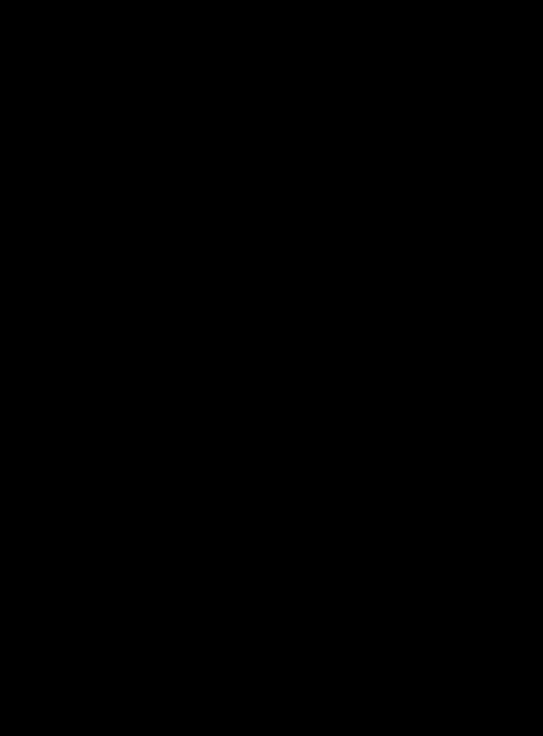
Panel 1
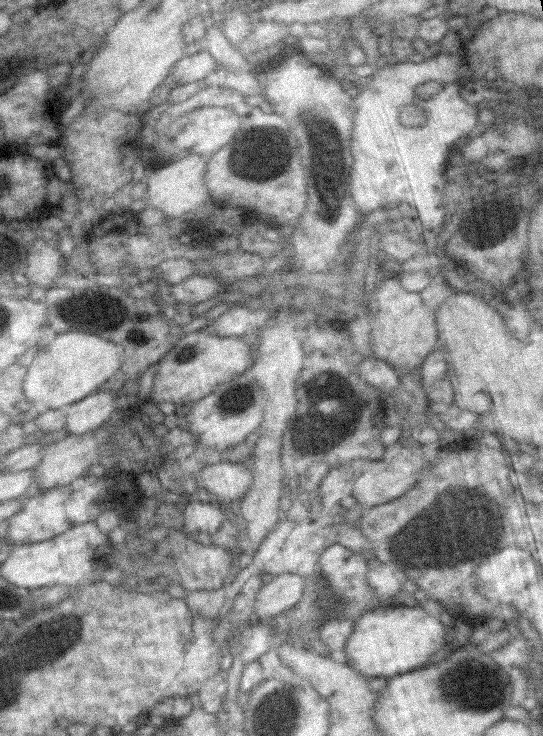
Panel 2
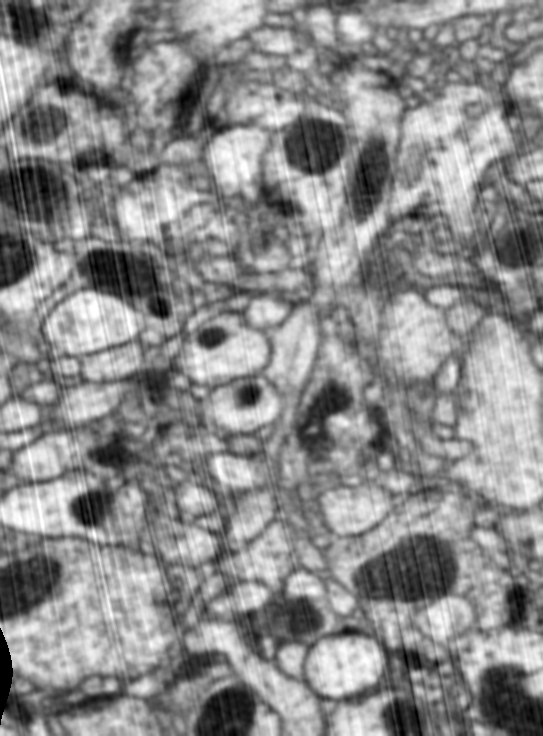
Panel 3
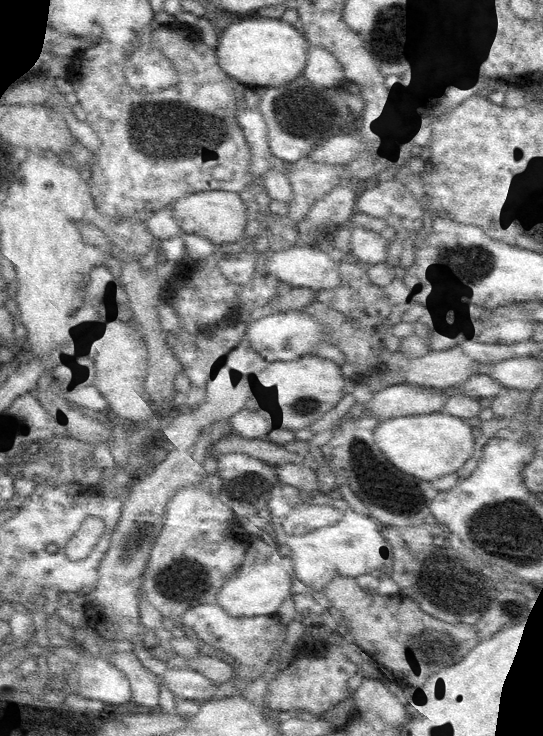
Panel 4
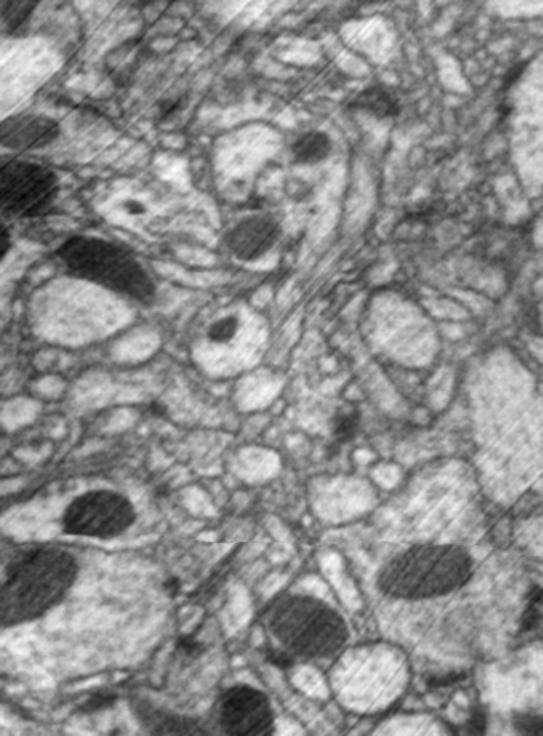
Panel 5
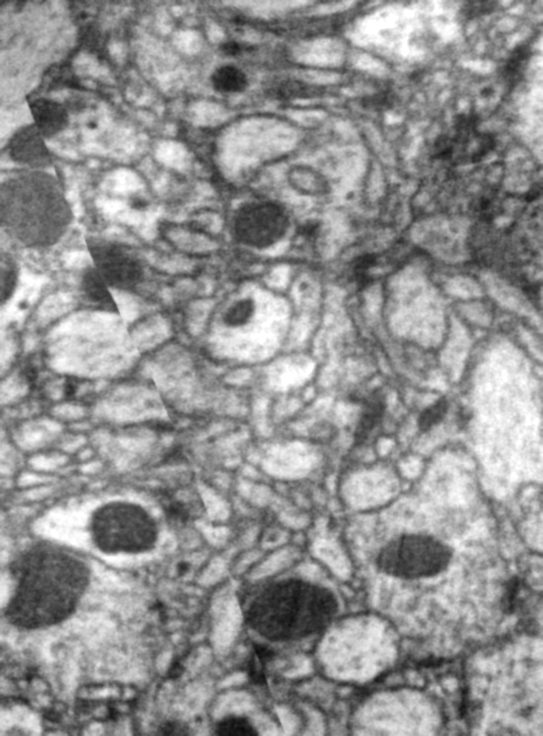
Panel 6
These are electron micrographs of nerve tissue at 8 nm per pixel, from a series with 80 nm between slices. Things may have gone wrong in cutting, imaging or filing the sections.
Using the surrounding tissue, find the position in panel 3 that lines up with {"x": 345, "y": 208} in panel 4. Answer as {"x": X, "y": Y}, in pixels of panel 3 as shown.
{"x": 231, "y": 537}

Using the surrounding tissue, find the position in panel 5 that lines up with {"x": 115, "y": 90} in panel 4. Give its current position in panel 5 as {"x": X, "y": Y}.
{"x": 492, "y": 593}

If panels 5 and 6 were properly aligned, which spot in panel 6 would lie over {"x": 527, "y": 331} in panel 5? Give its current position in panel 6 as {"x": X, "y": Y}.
{"x": 529, "y": 305}

